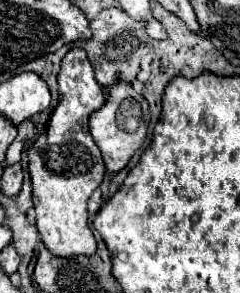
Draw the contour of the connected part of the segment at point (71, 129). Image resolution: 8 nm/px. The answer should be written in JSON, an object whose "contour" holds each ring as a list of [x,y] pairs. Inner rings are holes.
{"contour":[[[73,48],[65,54],[61,60],[61,72],[59,72],[59,104],[53,110],[47,130],[35,140],[35,144],[29,148],[29,174],[31,174],[31,186],[33,186],[33,206],[37,212],[37,228],[43,236],[43,244],[51,254],[55,256],[91,256],[97,250],[97,242],[93,238],[93,232],[87,224],[87,202],[91,194],[99,188],[105,176],[105,164],[101,158],[101,152],[89,134],[89,114],[99,110],[105,102],[103,90],[95,80],[95,72],[87,60],[87,54],[83,48]]]}

